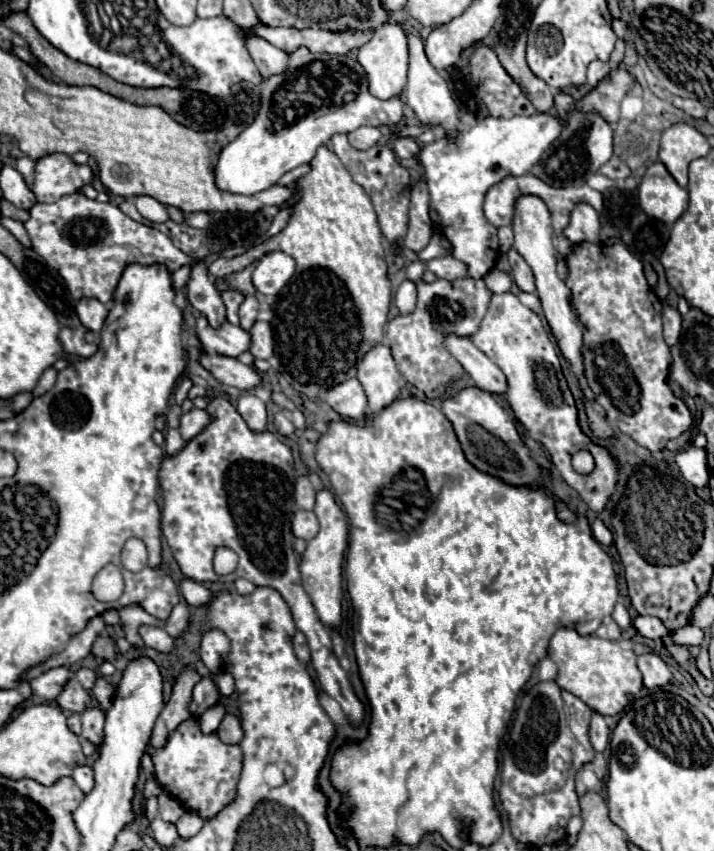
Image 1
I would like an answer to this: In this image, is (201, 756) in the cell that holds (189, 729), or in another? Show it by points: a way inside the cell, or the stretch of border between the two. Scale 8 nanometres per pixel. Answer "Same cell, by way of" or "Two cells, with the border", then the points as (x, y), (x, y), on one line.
Same cell, by way of (189, 741), (199, 756)

